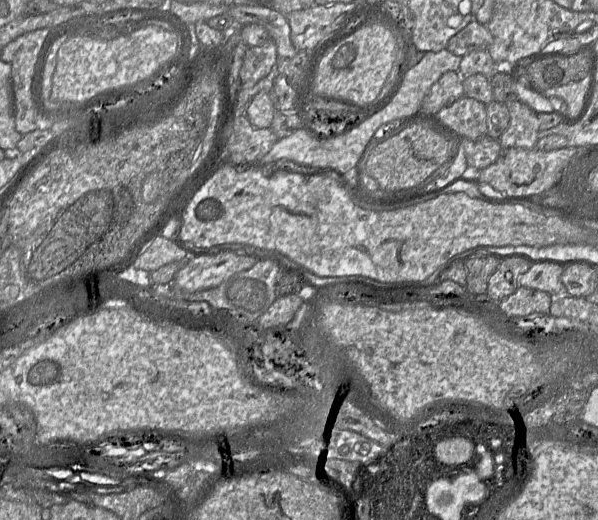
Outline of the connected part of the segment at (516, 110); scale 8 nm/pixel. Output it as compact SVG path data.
M518 99L505 104L508 105L510 123L498 139L503 150L535 148L540 131L538 114Z

